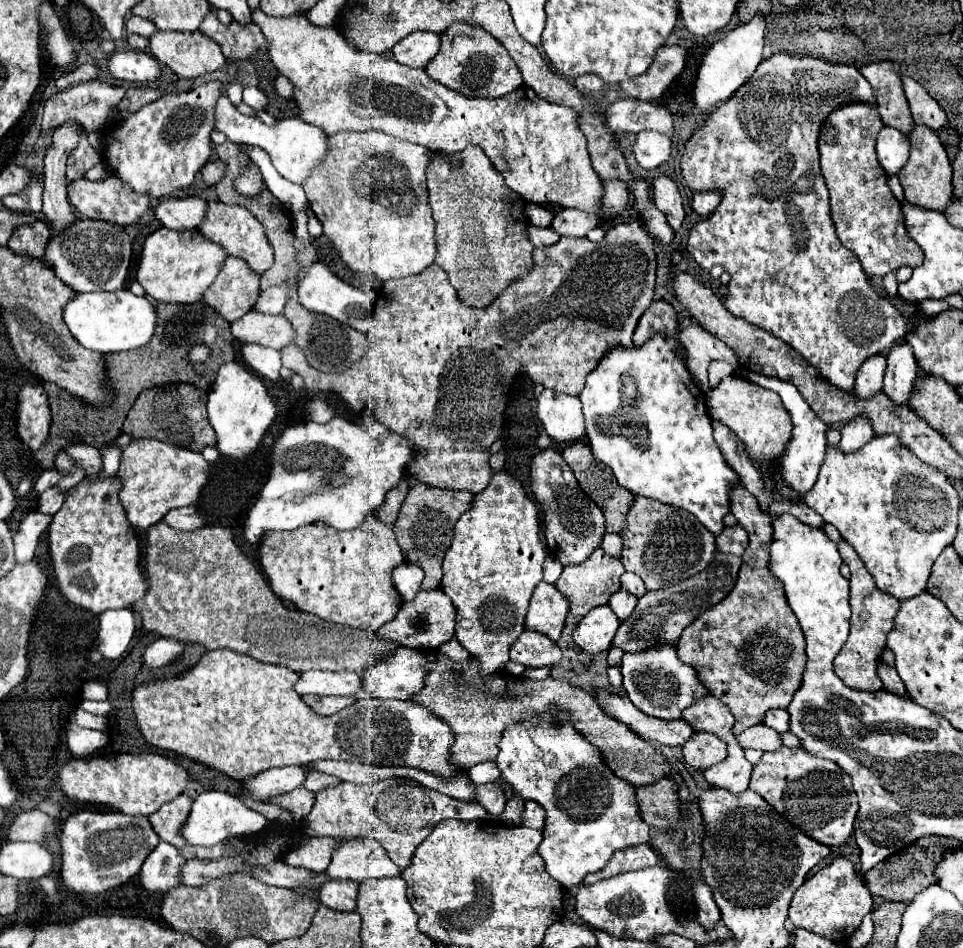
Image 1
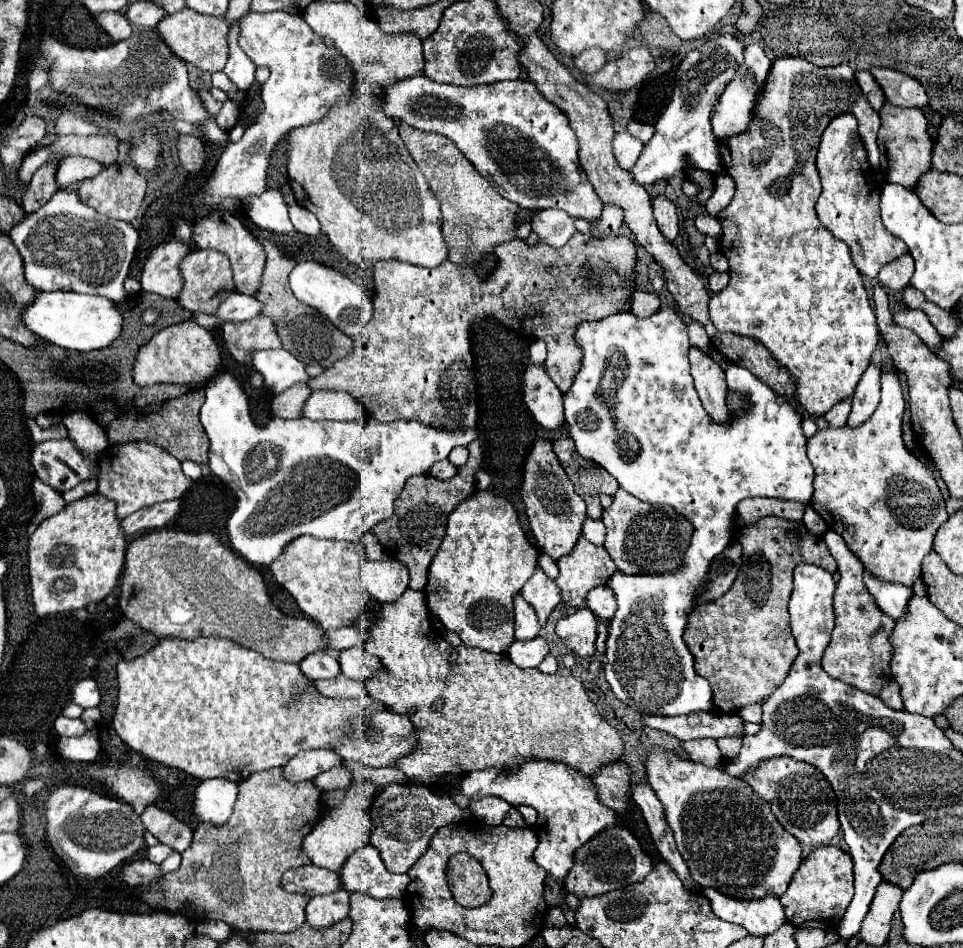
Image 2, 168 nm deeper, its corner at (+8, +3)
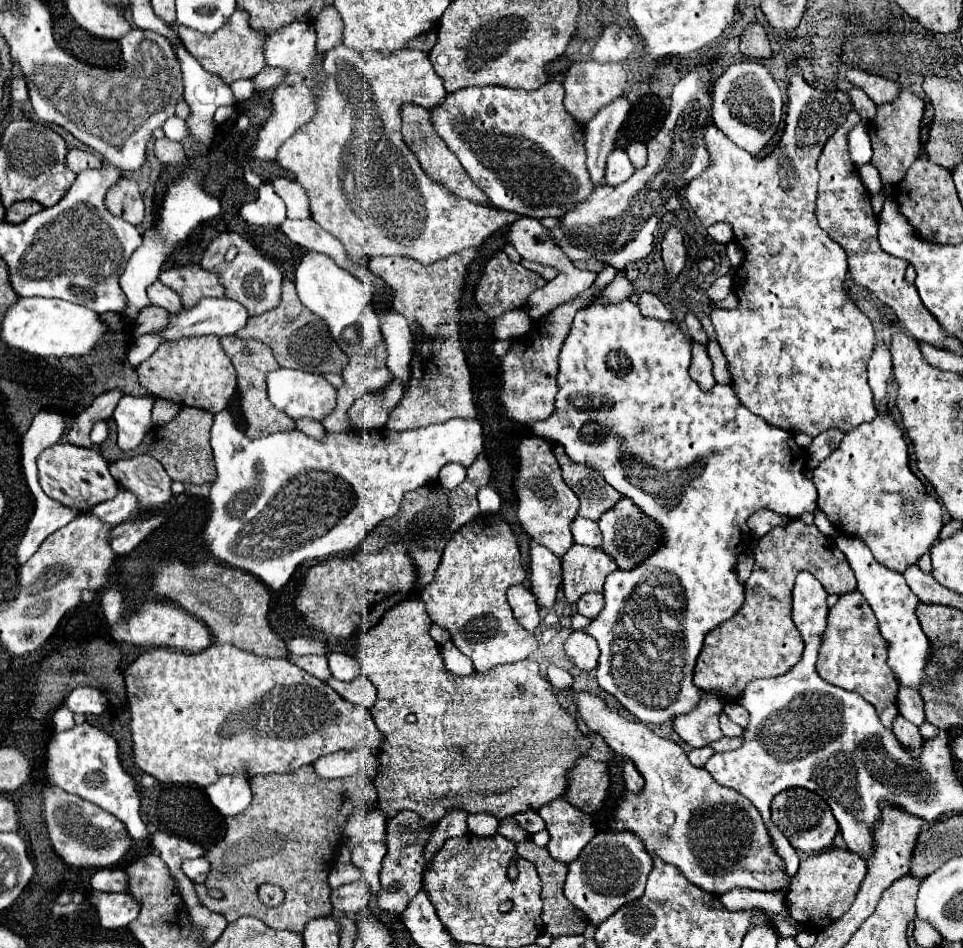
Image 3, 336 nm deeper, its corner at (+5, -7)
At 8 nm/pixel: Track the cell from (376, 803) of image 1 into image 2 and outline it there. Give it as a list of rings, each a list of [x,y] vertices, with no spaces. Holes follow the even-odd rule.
[[[390,784],[384,786],[372,802],[372,844],[378,848],[386,868],[394,874],[406,874],[420,856],[428,850],[428,844],[438,828],[464,822],[470,818],[470,812],[460,812],[452,798],[446,792],[416,784]]]

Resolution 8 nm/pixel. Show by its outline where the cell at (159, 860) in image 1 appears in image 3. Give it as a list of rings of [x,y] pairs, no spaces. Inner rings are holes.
[[[195,858],[195,860],[185,860],[181,864],[181,870],[195,882],[203,882],[203,878],[207,876],[209,870],[209,862],[203,858]]]

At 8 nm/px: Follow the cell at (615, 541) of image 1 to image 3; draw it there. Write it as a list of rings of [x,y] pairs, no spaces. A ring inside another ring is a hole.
[[[577,516],[571,524],[571,532],[573,532],[575,544],[585,544],[591,548],[599,548],[603,544],[603,536],[599,534],[599,526],[593,520]]]

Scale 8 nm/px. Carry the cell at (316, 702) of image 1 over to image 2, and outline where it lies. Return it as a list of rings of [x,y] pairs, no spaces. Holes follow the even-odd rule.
[[[342,674],[336,678],[330,678],[330,680],[316,682],[316,688],[320,694],[324,694],[328,698],[364,698],[364,696],[368,696],[368,692],[360,680],[352,680]]]

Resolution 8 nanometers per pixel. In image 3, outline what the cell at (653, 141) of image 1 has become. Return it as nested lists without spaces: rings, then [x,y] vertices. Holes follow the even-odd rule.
[[[615,148],[607,156],[607,170],[605,170],[605,184],[617,186],[625,182],[635,172],[635,166],[631,166],[631,160],[627,158],[627,152],[623,148]]]

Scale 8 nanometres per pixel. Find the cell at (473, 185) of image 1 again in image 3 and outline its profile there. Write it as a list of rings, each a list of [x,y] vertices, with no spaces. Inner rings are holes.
[[[405,104],[401,110],[401,120],[403,120],[403,140],[407,144],[407,148],[417,156],[419,164],[423,164],[423,170],[429,174],[429,178],[433,178],[435,182],[439,182],[441,186],[447,186],[447,190],[451,190],[455,194],[455,198],[459,200],[469,200],[487,208],[497,208],[491,204],[491,200],[483,194],[483,190],[479,190],[469,174],[463,170],[461,162],[457,160],[457,156],[447,148],[447,144],[443,142],[443,138],[435,132],[435,128],[429,122],[429,112],[423,106],[415,106],[415,104]]]

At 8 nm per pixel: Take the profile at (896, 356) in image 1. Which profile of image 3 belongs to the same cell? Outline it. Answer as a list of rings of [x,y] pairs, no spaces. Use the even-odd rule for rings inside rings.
[[[883,412],[875,416],[873,422],[861,424],[855,430],[847,432],[841,444],[815,468],[813,482],[819,492],[817,506],[827,514],[829,522],[843,534],[861,538],[875,560],[895,570],[897,574],[905,574],[907,566],[917,564],[917,560],[933,548],[939,540],[939,532],[943,528],[943,510],[941,504],[931,498],[923,486],[923,482],[909,470],[909,454],[903,430],[893,420],[891,412]]]

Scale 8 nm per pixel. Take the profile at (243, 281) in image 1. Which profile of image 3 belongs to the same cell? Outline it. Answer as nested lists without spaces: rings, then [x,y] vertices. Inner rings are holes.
[[[187,264],[177,266],[171,270],[165,270],[159,280],[173,288],[181,296],[183,308],[195,306],[203,298],[223,298],[223,284],[219,282],[219,274],[203,270],[199,264]]]

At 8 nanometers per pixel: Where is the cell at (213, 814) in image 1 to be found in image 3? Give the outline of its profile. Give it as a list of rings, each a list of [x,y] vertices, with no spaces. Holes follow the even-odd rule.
[[[223,776],[207,786],[207,796],[221,816],[237,816],[251,804],[251,788],[243,776]]]

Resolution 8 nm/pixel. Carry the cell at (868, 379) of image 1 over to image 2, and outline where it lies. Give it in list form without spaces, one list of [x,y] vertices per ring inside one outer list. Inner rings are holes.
[[[850,400],[832,406],[832,408],[824,414],[824,420],[828,422],[828,428],[840,428],[840,426],[846,424],[848,414],[850,414]]]

